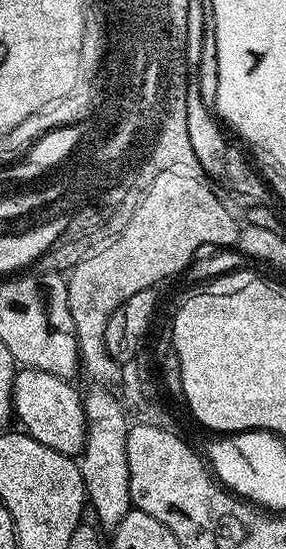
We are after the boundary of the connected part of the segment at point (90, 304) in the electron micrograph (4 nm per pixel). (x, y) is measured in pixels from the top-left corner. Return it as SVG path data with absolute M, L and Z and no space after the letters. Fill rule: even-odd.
M167 174L167 176L159 177L158 181L155 181L150 196L134 212L128 226L119 236L87 254L82 261L69 270L69 276L66 278L67 302L69 315L73 317L79 359L84 370L88 369L91 373L103 373L106 369L116 368L117 362L111 358L105 347L105 327L113 311L117 311L121 303L130 301L141 291L158 286L158 281L163 281L174 273L183 273L196 259L206 241L213 245L211 247L231 247L238 242L241 232L240 222L238 221L239 225L235 222L234 215L219 202L218 195L220 196L206 180L191 178L189 174L184 176Z

